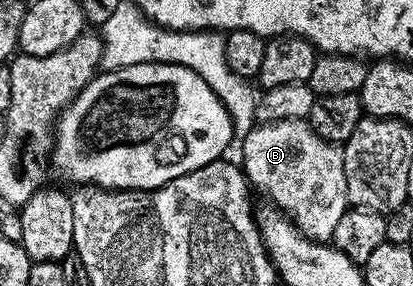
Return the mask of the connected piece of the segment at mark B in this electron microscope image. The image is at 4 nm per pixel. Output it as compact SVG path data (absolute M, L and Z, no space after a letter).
M303 118L262 122L242 139L244 177L265 194L267 201L288 215L305 238L327 243L338 220L350 209L346 196L344 151L337 143L322 140Z

